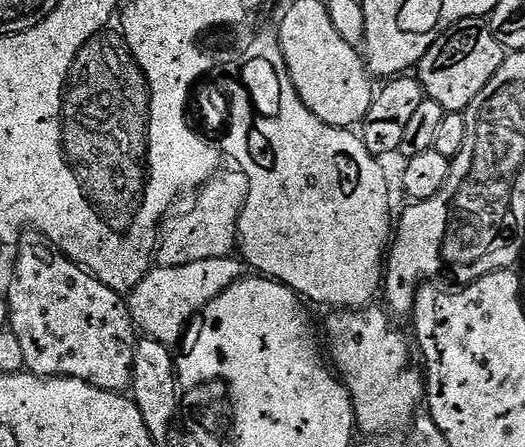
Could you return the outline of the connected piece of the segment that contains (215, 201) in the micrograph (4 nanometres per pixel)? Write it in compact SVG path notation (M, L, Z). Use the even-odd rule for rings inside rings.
M239 169L233 171L220 171L200 187L197 199L188 211L169 216L161 226L158 237L156 261L159 266L180 267L189 263L198 263L203 259L214 259L231 256L238 245L239 221L242 207L249 197L249 179Z

